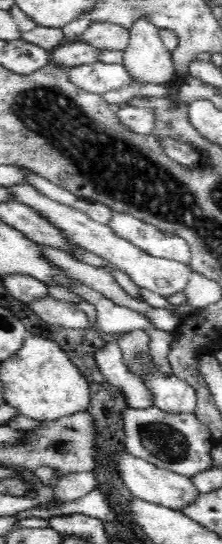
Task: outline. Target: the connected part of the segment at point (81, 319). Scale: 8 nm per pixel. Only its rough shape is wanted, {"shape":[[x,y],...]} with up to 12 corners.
{"shape":[[52,296],[29,305],[56,327],[90,328],[88,316]]}

